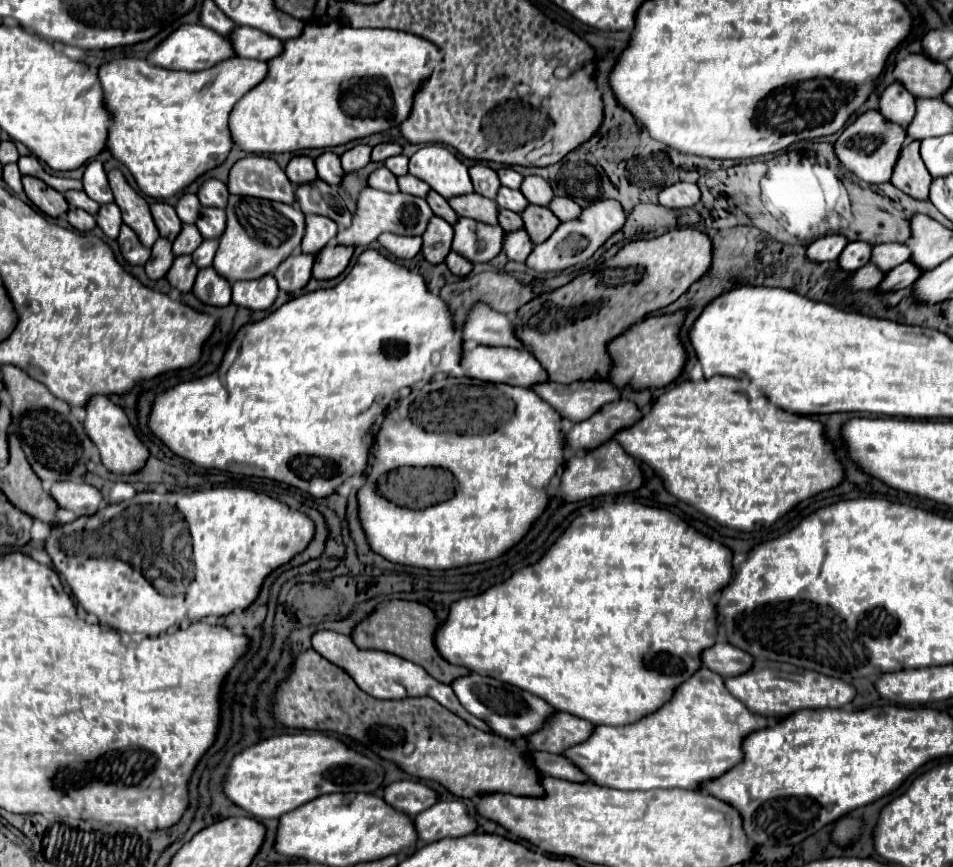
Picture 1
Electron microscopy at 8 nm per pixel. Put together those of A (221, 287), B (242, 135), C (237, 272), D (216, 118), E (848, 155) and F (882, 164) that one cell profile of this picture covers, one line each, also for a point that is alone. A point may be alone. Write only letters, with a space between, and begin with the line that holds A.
A
B
C
D
E F

